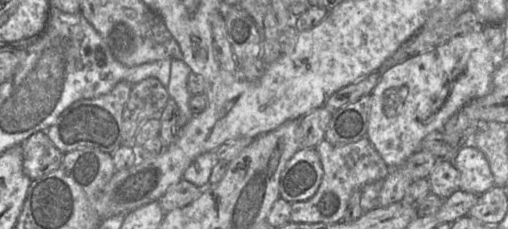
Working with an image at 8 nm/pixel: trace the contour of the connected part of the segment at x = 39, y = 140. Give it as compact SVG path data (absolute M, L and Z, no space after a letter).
M43 131L31 135L20 145L23 155L23 171L31 180L56 170L64 156Z

